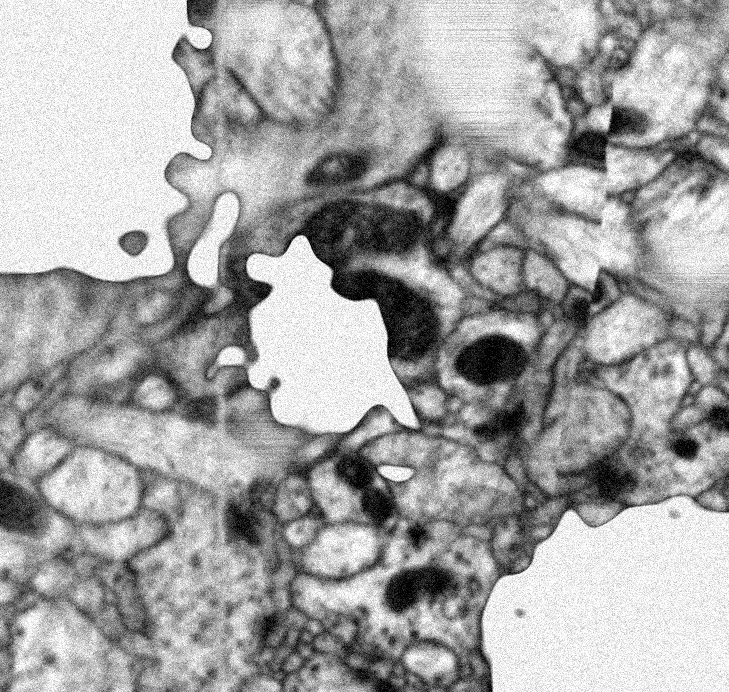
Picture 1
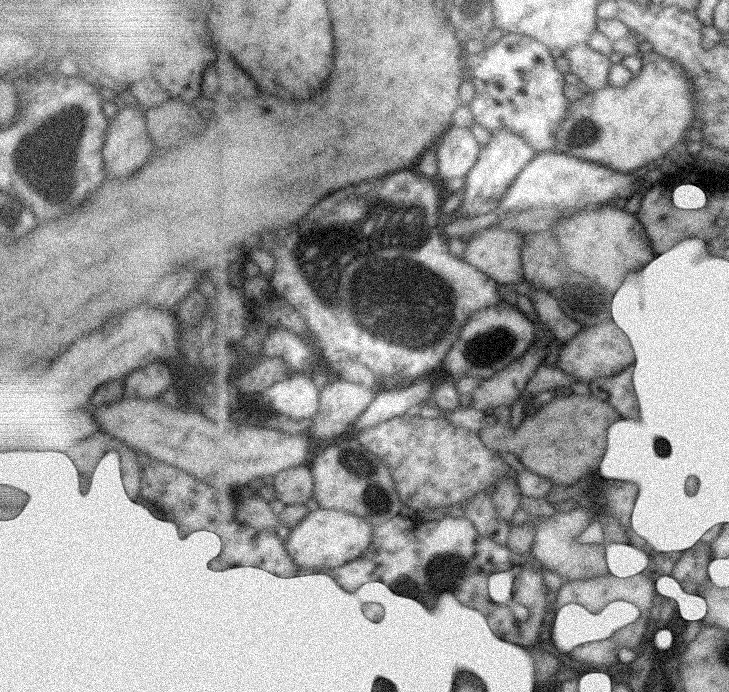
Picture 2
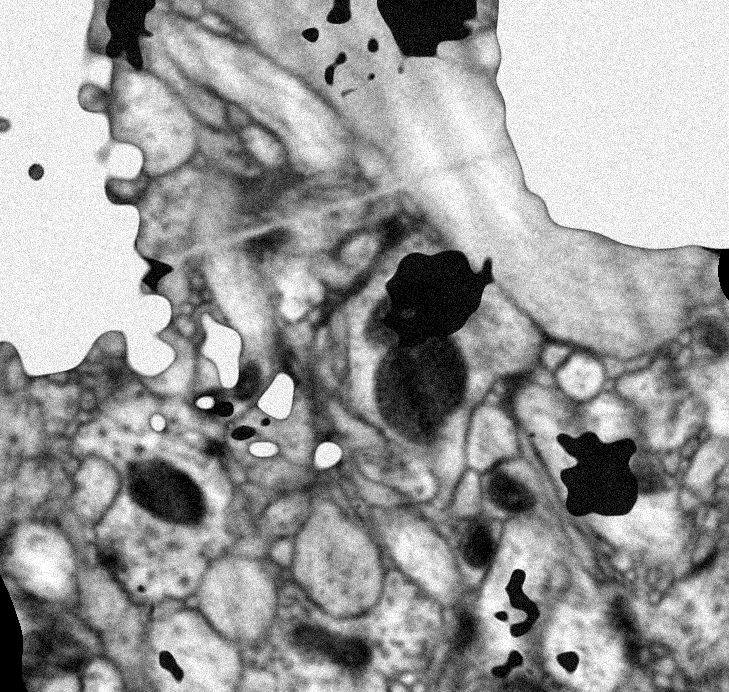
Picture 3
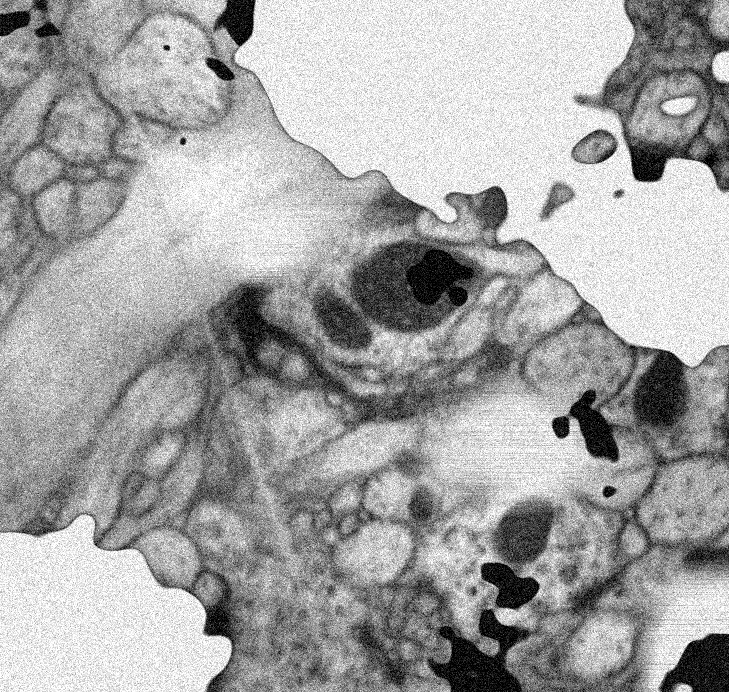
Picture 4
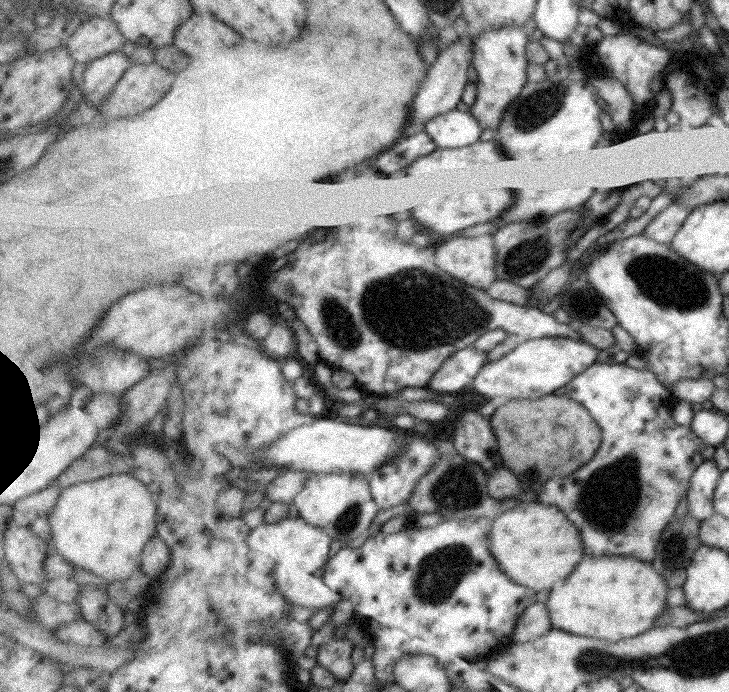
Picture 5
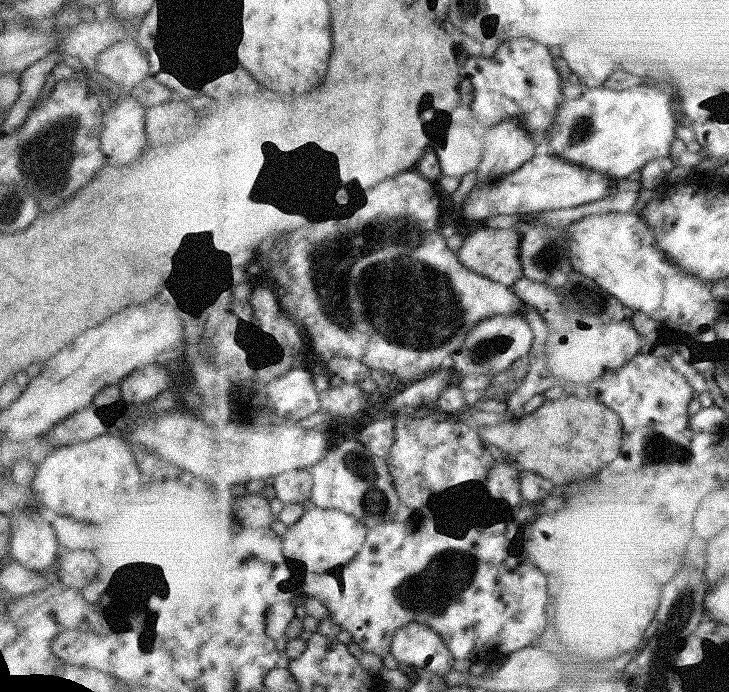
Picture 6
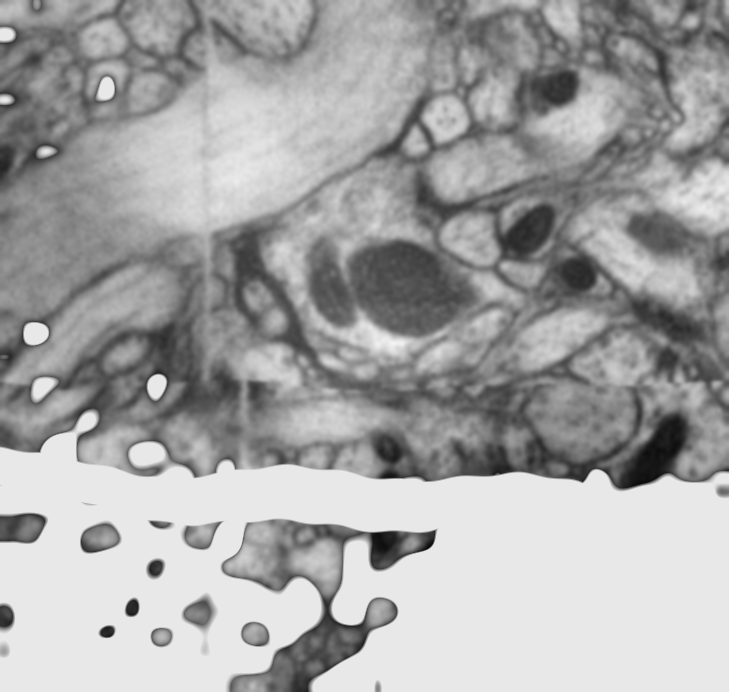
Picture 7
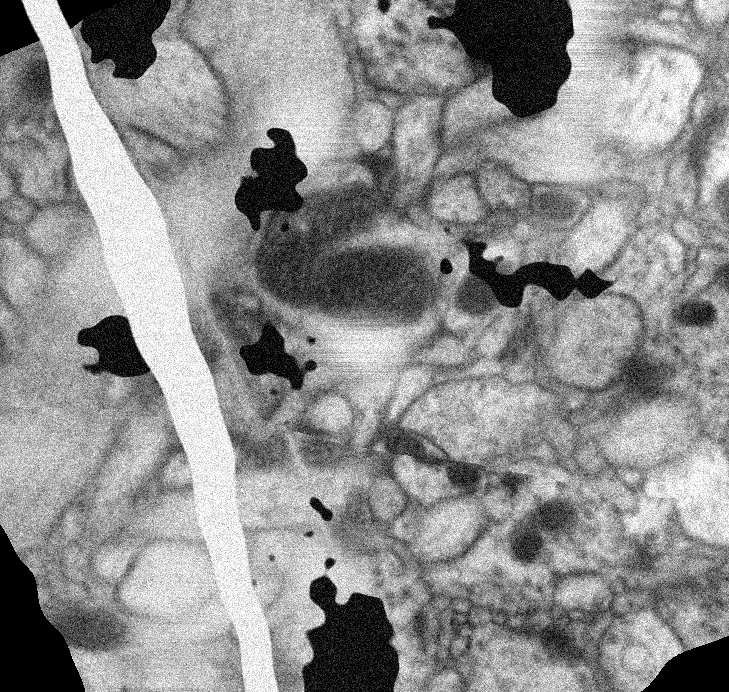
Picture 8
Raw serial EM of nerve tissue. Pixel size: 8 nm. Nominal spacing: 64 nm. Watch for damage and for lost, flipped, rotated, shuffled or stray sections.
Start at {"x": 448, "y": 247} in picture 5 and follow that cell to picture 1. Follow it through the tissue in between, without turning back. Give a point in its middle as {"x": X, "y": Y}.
{"x": 502, "y": 271}

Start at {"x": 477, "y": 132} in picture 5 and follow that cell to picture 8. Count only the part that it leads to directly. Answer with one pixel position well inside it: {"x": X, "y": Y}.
{"x": 372, "y": 126}

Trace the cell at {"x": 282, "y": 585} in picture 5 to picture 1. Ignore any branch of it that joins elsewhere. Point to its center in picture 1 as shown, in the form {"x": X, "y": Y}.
{"x": 345, "y": 550}

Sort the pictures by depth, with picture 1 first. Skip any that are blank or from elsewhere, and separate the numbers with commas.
1, 8, 2, 6, 3, 7, 4, 5

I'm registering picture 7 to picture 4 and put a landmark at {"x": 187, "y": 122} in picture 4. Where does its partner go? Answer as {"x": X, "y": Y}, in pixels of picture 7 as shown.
{"x": 257, "y": 46}

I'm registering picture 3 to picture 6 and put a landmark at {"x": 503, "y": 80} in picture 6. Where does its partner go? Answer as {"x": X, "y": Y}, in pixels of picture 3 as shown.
{"x": 660, "y": 396}

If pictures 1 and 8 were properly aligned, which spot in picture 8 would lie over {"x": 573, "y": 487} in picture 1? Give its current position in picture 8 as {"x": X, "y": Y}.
{"x": 616, "y": 397}

